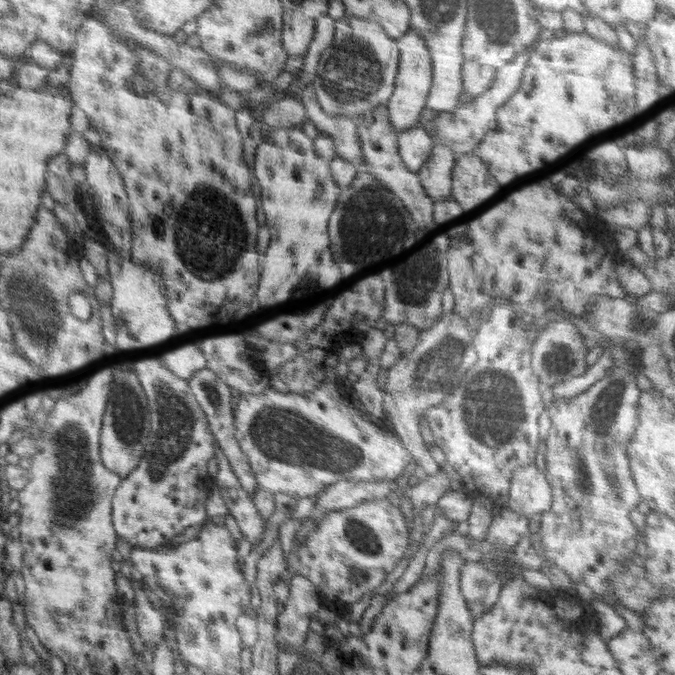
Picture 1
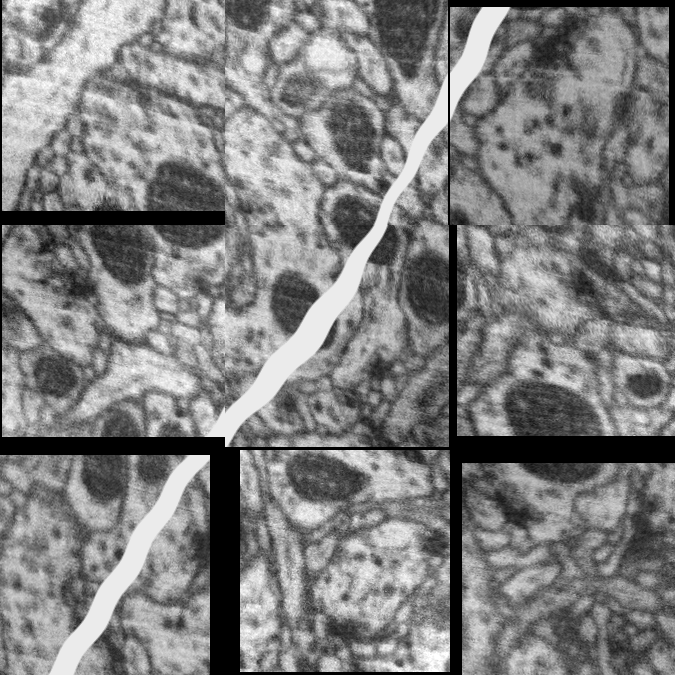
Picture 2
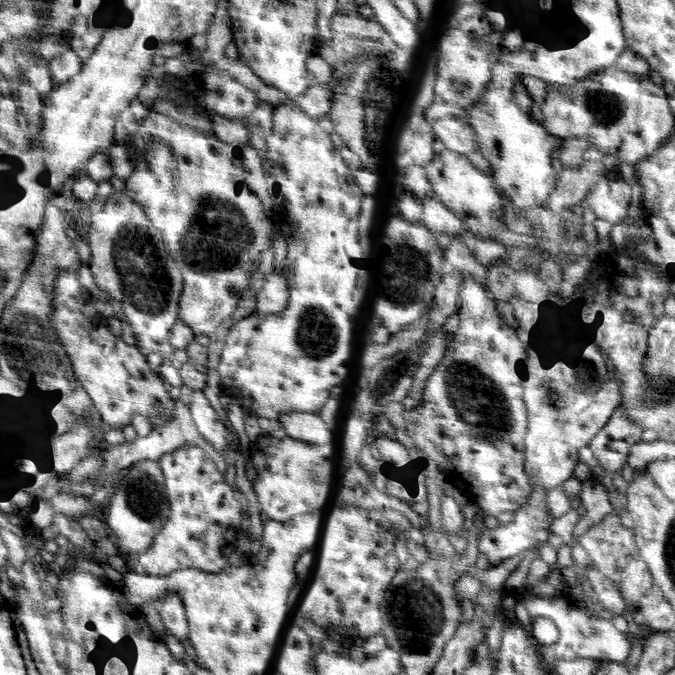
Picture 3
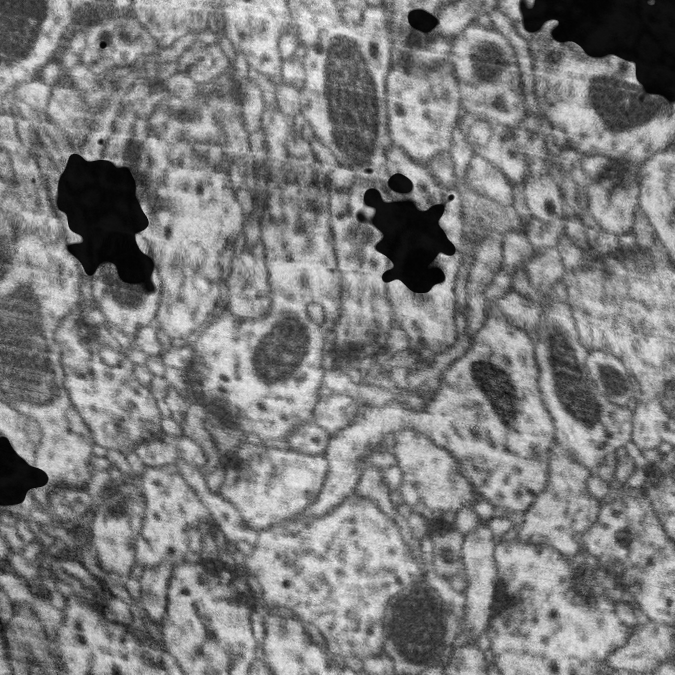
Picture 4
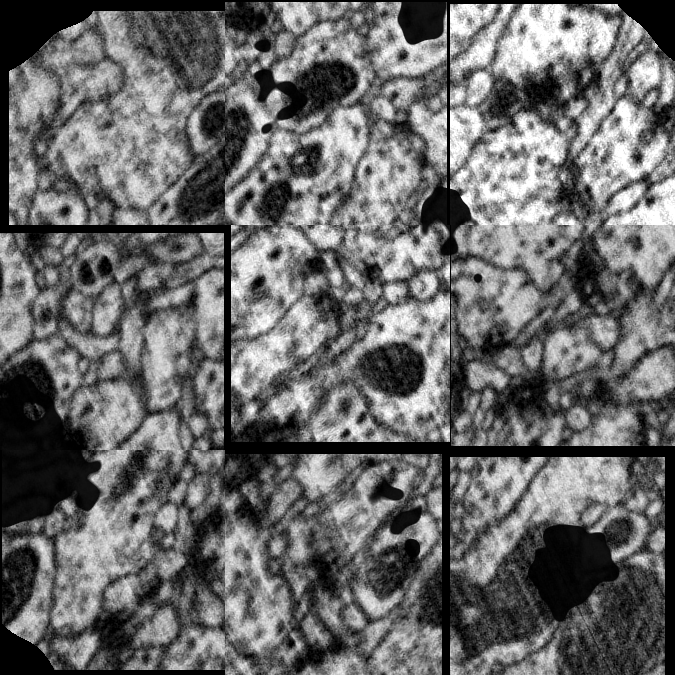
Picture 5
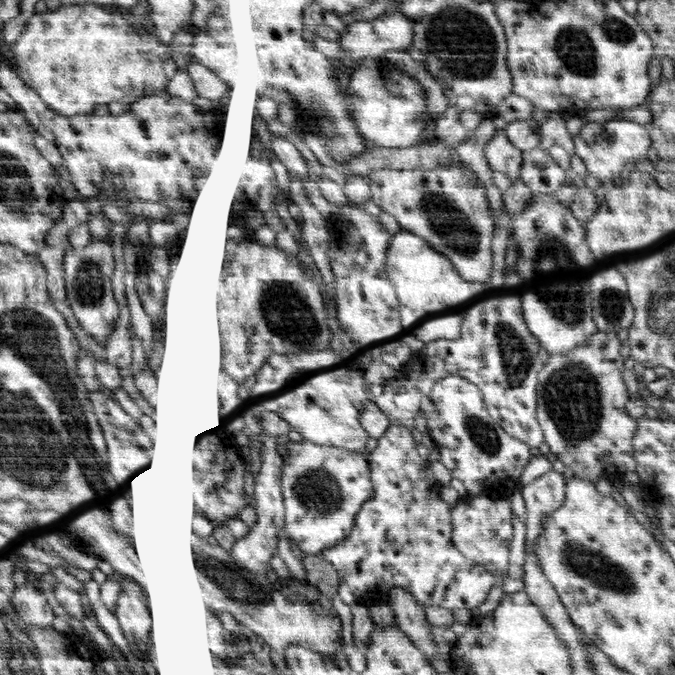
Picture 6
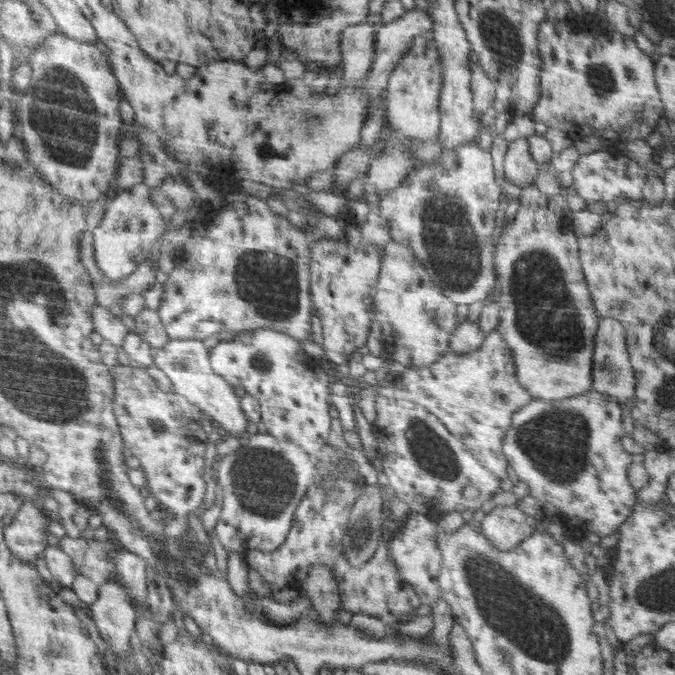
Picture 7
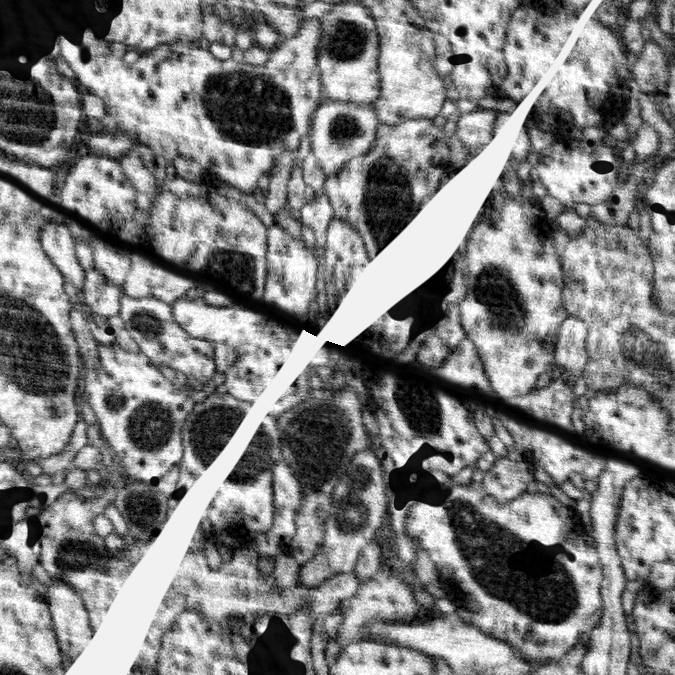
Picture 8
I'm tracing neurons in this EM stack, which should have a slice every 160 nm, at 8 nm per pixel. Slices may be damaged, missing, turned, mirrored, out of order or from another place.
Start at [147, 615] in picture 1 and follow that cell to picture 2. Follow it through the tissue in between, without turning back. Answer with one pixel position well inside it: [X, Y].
[138, 664]

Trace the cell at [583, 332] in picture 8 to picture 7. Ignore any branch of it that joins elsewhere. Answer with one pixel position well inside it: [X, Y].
[615, 375]

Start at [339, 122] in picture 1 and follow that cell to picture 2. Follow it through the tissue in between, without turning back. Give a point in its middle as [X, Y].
[251, 7]

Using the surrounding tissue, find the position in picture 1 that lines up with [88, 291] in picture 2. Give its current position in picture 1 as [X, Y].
[116, 322]

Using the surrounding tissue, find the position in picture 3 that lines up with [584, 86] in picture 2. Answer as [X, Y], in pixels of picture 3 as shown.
[564, 82]

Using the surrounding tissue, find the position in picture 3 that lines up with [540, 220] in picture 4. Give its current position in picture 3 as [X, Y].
[529, 212]

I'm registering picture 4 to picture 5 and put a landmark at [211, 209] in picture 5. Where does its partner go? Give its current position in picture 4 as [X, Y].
[532, 321]

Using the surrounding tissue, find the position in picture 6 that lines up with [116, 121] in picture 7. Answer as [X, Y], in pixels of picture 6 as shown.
[59, 176]

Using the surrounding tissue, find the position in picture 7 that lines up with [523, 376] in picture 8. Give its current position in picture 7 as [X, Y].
[567, 374]

